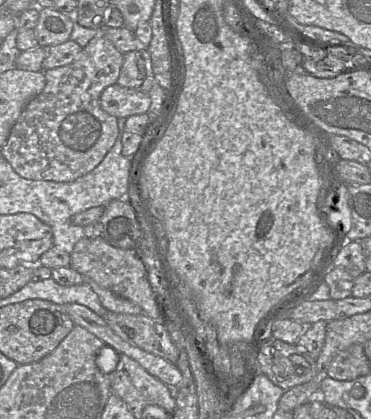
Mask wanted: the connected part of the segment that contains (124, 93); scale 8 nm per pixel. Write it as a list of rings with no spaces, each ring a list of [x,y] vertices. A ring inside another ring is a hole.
[[[116,83],[102,91],[100,105],[105,112],[117,119],[126,119],[133,115],[147,113],[151,98],[149,93],[124,88]]]

